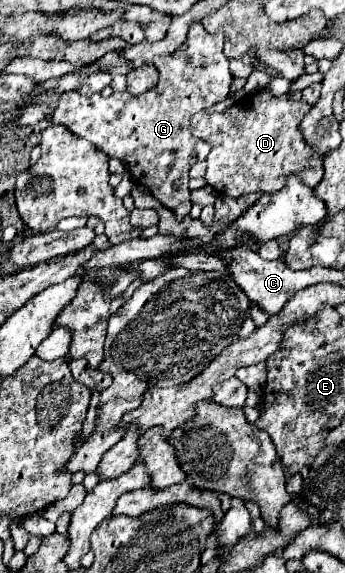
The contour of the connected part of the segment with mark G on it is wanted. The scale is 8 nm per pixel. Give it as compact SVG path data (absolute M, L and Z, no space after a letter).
M194 24L186 42L176 52L154 58L160 80L152 90L140 96L112 92L108 98L100 94L82 96L78 92L64 92L52 114L52 122L64 124L70 132L82 136L106 156L122 160L134 182L144 186L178 220L182 220L192 208L188 170L192 164L206 160L210 152L206 140L192 138L190 120L196 112L226 100L232 82L222 46L222 34L208 34L200 24Z

